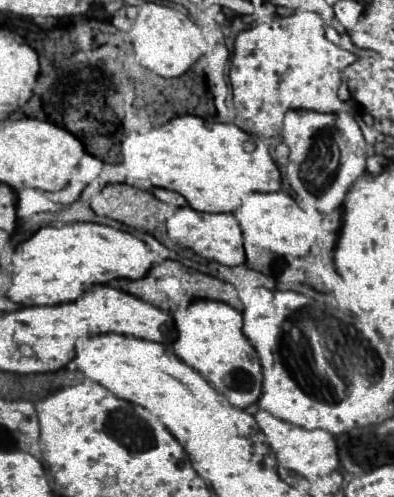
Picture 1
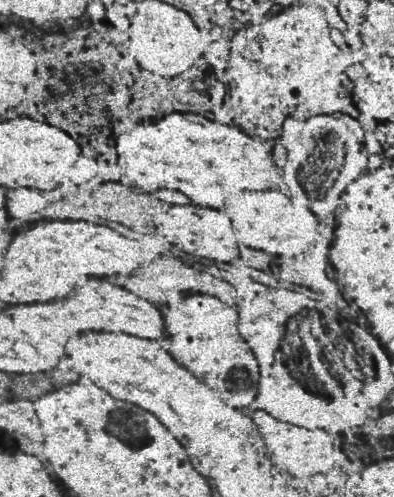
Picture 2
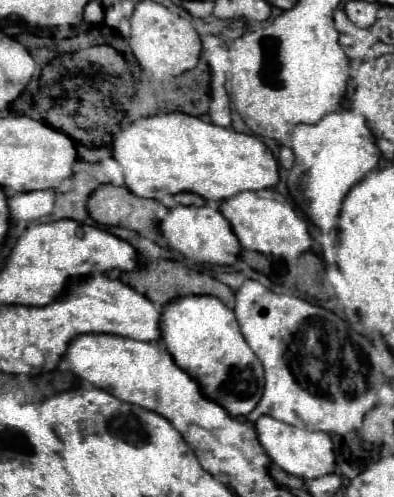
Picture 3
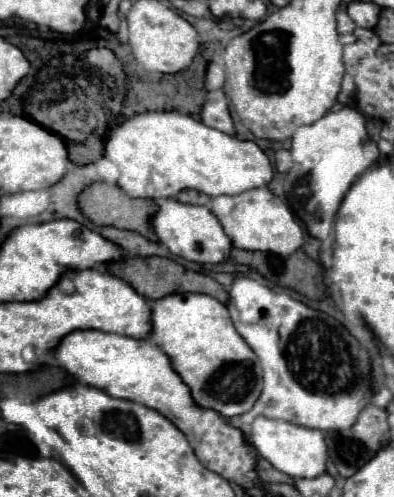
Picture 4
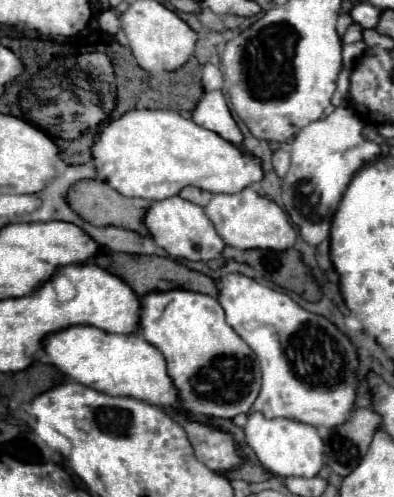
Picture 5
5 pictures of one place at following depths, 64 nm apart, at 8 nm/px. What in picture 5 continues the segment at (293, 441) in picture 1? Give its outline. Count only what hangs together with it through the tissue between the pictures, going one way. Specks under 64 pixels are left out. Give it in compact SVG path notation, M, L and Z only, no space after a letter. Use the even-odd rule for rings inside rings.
M254 412L248 416L244 426L244 438L268 474L274 474L283 481L284 478L321 478L319 472L324 460L324 444L314 426L290 418L268 420L264 414Z

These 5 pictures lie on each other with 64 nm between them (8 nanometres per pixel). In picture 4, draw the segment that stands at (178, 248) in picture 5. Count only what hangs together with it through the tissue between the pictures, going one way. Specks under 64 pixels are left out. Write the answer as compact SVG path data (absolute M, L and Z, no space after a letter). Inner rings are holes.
M174 198L158 204L156 216L152 216L152 228L160 240L174 256L180 256L190 262L198 264L218 264L224 262L232 242L230 238L222 232L220 222L212 214L208 206L194 206L194 204L184 204Z

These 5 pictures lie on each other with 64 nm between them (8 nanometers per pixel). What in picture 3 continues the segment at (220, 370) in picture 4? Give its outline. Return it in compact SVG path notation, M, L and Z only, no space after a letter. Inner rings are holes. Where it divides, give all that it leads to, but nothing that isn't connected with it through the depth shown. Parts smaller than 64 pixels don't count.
M180 296L162 306L160 328L160 342L170 352L176 366L196 378L204 398L220 404L232 416L248 414L258 394L258 380L254 374L256 354L242 340L236 316L230 308L216 296ZM242 402L248 404L242 406Z

